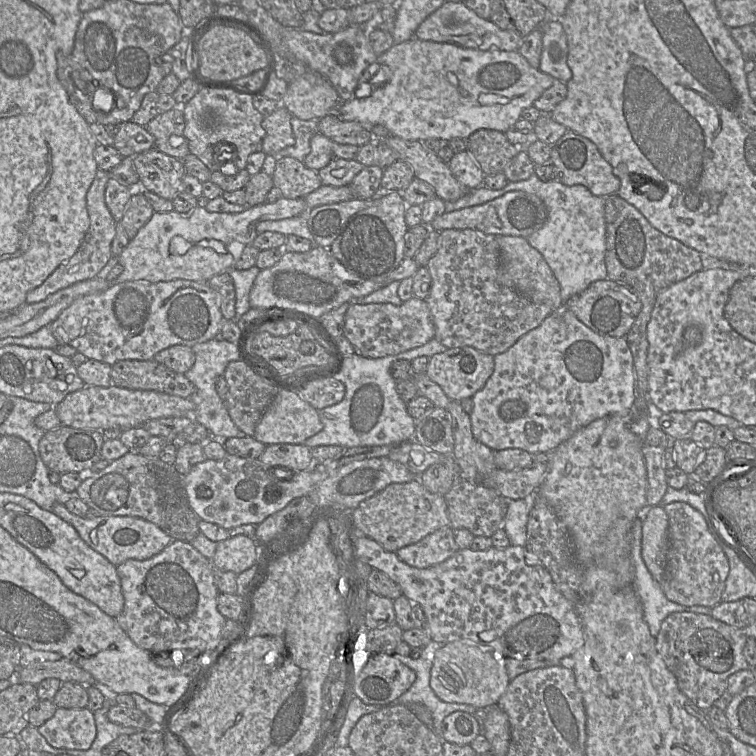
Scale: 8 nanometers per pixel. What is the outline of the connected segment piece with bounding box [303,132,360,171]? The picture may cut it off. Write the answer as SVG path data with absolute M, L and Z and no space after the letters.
M319 132L313 135L310 145L311 151L303 163L316 171L327 166L335 158L356 160L360 148L356 145L336 143Z

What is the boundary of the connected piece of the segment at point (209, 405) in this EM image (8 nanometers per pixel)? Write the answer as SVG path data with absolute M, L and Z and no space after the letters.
M219 334L207 342L195 344L192 349L195 354L195 363L184 375L196 387L195 393L190 397L196 406L192 414L193 420L205 426L223 445L228 438L245 437L246 434L238 429L230 418L225 403L219 397L215 386L217 379L223 376L227 365L232 361L241 360L240 345L223 339Z

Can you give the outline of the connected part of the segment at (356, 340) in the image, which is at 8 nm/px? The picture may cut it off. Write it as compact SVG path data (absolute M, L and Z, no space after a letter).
M413 296L396 306L392 303L350 304L344 318L343 335L353 346L355 354L366 358L382 358L420 347L434 338L435 328L427 302Z

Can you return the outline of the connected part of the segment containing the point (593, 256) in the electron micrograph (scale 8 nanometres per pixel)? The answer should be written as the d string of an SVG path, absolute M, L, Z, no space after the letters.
M533 173L527 180L508 182L499 190L491 190L484 184L469 190L458 200L444 201L445 211L452 212L484 204L511 191L534 194L546 205L548 211L546 223L526 239L543 256L559 282L562 306L591 283L607 279L605 198L593 195L583 185L566 186L557 181L543 182Z

